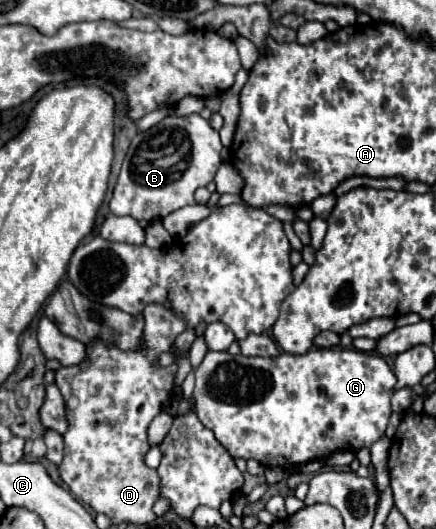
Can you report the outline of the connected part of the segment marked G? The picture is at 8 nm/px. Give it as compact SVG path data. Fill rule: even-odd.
M313 347L305 355L289 355L281 353L277 357L243 357L243 355L229 355L227 351L209 351L203 359L203 363L195 369L195 391L193 391L193 403L195 403L195 413L199 421L215 433L215 439L229 451L233 459L255 459L265 467L283 467L287 465L301 465L307 461L323 461L335 451L347 449L357 453L363 447L371 447L377 439L385 435L385 427L391 415L391 395L395 391L395 375L385 363L383 357L379 355L367 355L361 351L353 349L321 349Z

